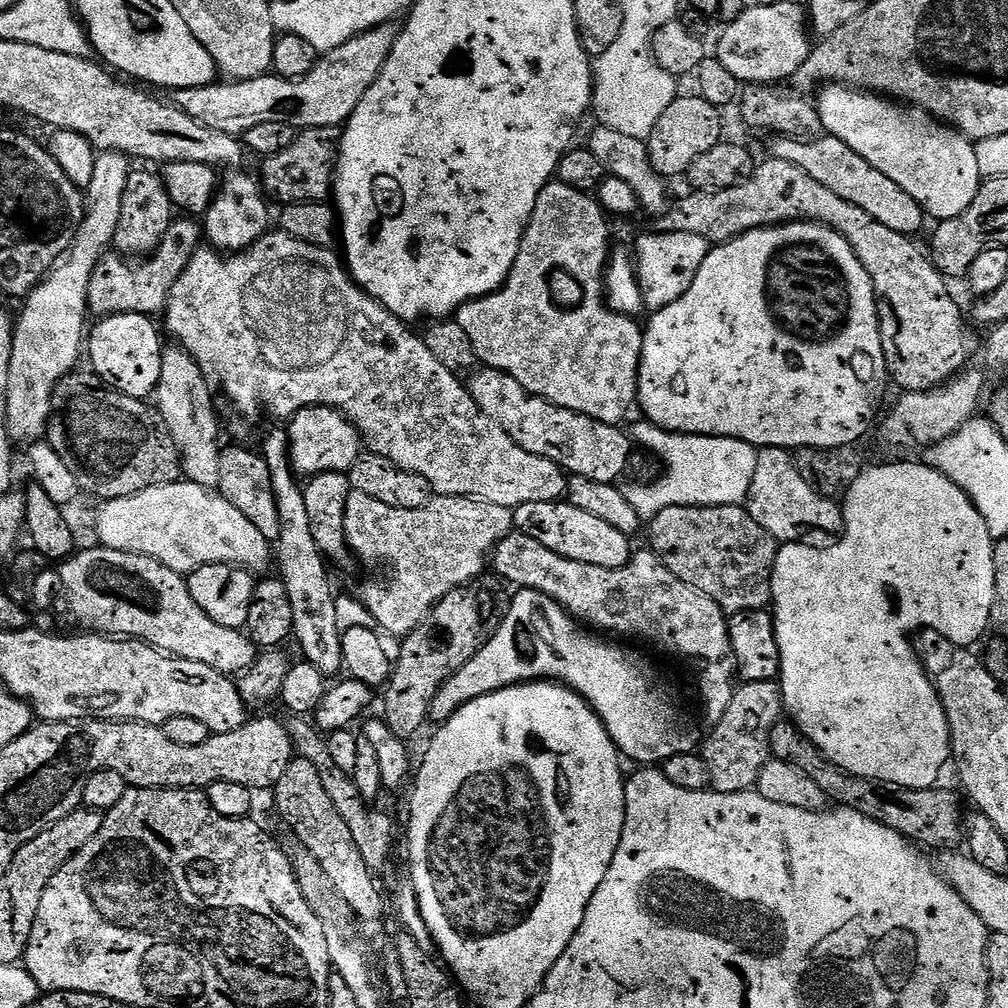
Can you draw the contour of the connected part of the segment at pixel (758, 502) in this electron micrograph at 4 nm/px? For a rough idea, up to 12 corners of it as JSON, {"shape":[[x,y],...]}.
{"shape":[[787,448],[757,451],[746,507],[777,541],[839,533],[844,513]]}

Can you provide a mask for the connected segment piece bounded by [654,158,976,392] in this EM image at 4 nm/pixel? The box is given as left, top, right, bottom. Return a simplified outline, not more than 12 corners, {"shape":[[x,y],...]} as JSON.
{"shape":[[791,162],[692,190],[655,231],[712,246],[814,220],[874,282],[888,378],[928,392],[976,336],[915,244]]}

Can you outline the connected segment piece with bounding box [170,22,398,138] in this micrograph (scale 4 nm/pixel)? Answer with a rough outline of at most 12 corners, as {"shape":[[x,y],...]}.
{"shape":[[392,22],[297,80],[178,88],[194,122],[237,138],[262,122],[340,128],[386,66]]}

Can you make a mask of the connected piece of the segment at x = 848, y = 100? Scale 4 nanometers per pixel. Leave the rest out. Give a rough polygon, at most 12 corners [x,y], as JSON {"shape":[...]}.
{"shape":[[846,84],[815,97],[823,131],[958,218],[976,145],[915,106]]}

